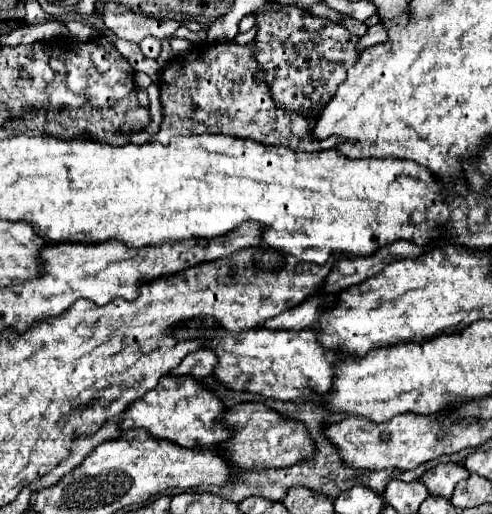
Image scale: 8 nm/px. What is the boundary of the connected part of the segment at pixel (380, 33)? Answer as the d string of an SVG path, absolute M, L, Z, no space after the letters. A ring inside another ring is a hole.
M375 24L375 26L371 26L371 28L359 38L357 50L361 52L361 50L365 50L365 48L369 48L369 46L375 46L375 44L381 44L381 42L385 42L385 40L387 40L387 30L385 30L381 24Z

